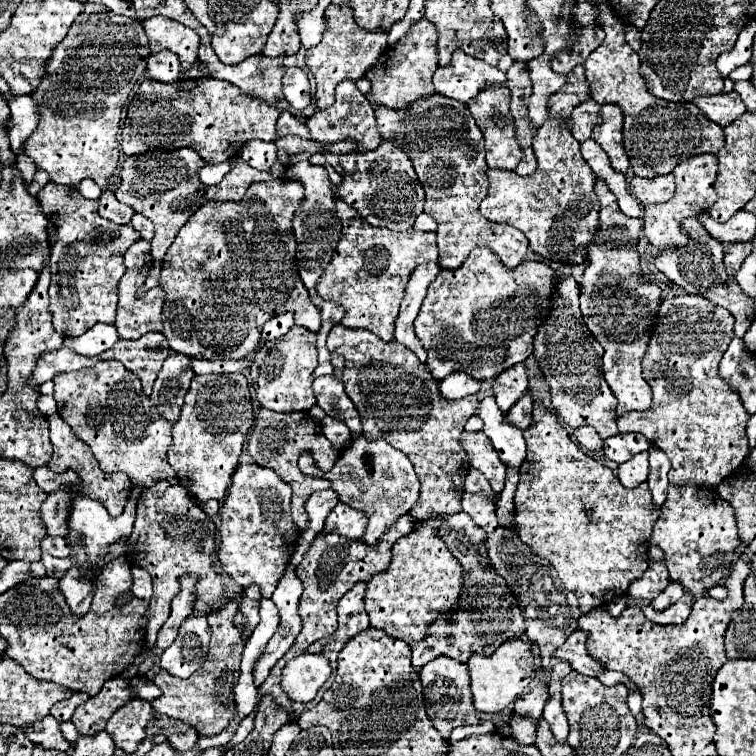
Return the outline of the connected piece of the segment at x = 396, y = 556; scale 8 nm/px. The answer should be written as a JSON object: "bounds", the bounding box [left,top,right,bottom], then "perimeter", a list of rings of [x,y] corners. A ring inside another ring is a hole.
{"bounds":[366,512,484,642],"perimeter":[[[466,512],[454,516],[438,516],[426,522],[420,522],[408,536],[400,538],[392,546],[392,562],[384,574],[376,574],[372,582],[366,584],[366,612],[370,616],[370,626],[384,630],[388,636],[418,642],[424,638],[424,630],[436,620],[438,614],[446,614],[456,606],[462,586],[460,562],[450,554],[446,544],[434,536],[434,528],[448,522],[448,526],[464,532],[470,544],[484,542],[484,530],[472,522]]]}

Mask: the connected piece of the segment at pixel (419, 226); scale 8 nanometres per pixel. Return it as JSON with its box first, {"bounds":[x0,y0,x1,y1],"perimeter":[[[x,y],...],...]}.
{"bounds":[414,212,438,232],"perimeter":[[[422,212],[422,214],[416,218],[414,228],[416,228],[418,232],[436,232],[438,224],[434,222],[434,218],[432,218],[432,216],[428,216],[428,214],[424,214],[424,212]]]}

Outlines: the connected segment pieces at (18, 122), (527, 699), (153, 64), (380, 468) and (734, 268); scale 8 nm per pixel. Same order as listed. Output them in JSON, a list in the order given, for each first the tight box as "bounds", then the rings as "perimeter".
[{"bounds":[8,96,40,154],"perimeter":[[[16,96],[8,104],[10,104],[10,118],[12,118],[12,126],[8,132],[10,144],[12,144],[12,152],[20,154],[26,138],[38,126],[40,112],[38,112],[36,102],[30,96]]]},{"bounds":[514,682,548,720],"perimeter":[[[544,682],[534,684],[532,688],[528,688],[516,702],[514,702],[514,710],[518,714],[524,714],[528,718],[540,720],[542,718],[542,708],[544,702],[548,700],[548,686]]]},{"bounds":[146,50,180,82],"perimeter":[[[170,50],[150,54],[146,70],[146,78],[156,82],[176,82],[180,76],[180,64],[176,62],[176,56]]]},{"bounds":[298,436,420,548],"perimeter":[[[360,436],[356,442],[352,442],[350,448],[346,448],[342,452],[342,456],[336,460],[336,464],[330,472],[320,472],[314,466],[314,460],[308,452],[304,452],[300,456],[298,464],[300,464],[300,472],[304,476],[318,476],[318,478],[330,480],[332,490],[338,494],[340,502],[344,502],[368,516],[368,526],[360,540],[372,548],[376,548],[376,544],[388,532],[388,528],[396,522],[396,518],[408,514],[410,508],[418,500],[420,482],[414,474],[412,462],[408,460],[406,454],[392,448],[384,440],[376,440],[376,454],[374,454],[374,442]]]},{"bounds":[724,242,752,276],"perimeter":[[[738,242],[738,244],[732,244],[730,248],[726,248],[726,252],[724,252],[726,272],[730,276],[734,276],[750,252],[752,252],[752,242]]]}]

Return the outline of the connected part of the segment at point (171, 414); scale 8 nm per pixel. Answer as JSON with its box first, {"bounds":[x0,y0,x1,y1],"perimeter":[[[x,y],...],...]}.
{"bounds":[152,350,194,422],"perimeter":[[[170,350],[168,358],[164,360],[164,366],[154,382],[154,392],[152,392],[152,402],[168,418],[168,422],[176,422],[180,416],[180,408],[184,404],[184,394],[190,388],[190,380],[194,378],[192,370],[192,358],[186,354]]]}

